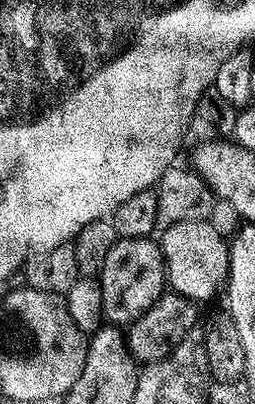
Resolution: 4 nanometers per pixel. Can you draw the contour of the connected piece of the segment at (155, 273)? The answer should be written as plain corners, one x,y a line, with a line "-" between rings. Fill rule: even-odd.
151,237
121,238
110,248
110,256
106,256
106,264
100,269
98,281
102,288
102,308
104,317
112,324
131,324
144,315
145,310
157,302
166,290
166,275
164,272
164,253
160,251
159,241

